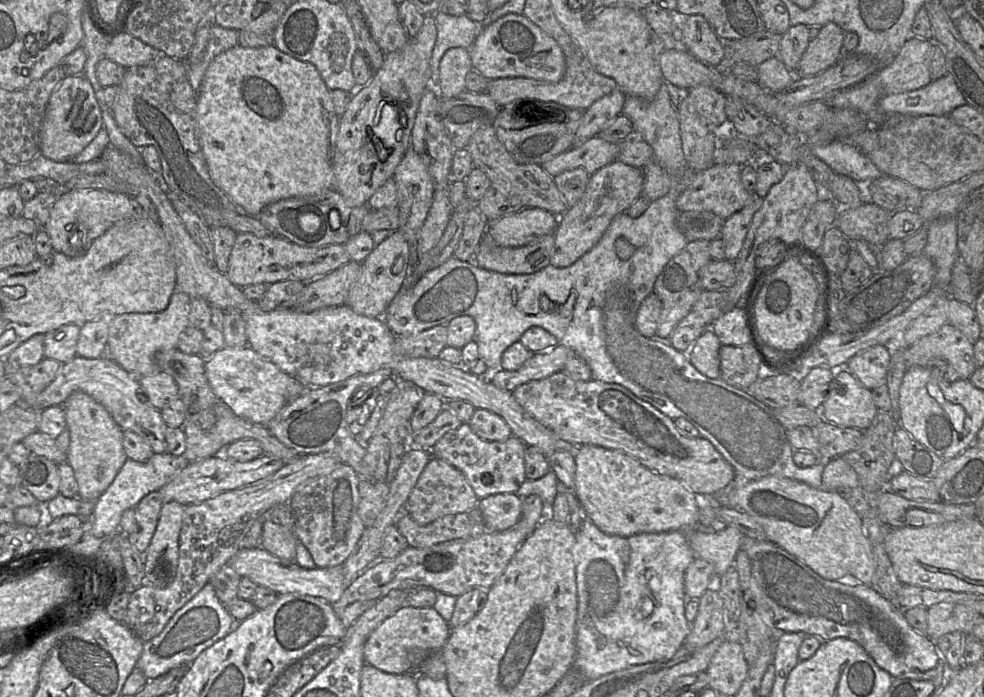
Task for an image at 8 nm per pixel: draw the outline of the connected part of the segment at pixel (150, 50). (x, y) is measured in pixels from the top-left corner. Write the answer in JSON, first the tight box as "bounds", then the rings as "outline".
{"bounds":[105,32,160,69],"outline":[[[128,32],[107,41],[105,51],[105,58],[114,61],[125,69],[148,65],[160,55],[158,50]]]}

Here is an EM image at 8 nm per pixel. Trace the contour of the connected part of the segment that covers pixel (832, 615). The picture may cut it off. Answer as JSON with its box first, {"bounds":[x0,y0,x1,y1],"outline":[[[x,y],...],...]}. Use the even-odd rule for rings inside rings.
{"bounds":[741,536,948,679],"outline":[[[745,536],[741,550],[749,556],[752,576],[764,595],[768,614],[777,631],[802,632],[809,636],[817,636],[823,642],[840,637],[855,641],[894,679],[947,679],[948,667],[938,651],[936,641],[915,631],[908,624],[904,611],[887,600],[873,586],[860,583],[851,585],[824,579],[799,558],[770,541],[759,541]]]}

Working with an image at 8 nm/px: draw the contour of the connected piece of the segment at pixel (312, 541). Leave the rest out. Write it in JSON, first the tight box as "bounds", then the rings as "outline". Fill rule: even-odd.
{"bounds":[288,463,366,568],"outline":[[[341,463],[331,473],[302,483],[288,503],[294,516],[294,534],[319,568],[343,565],[366,529],[358,514],[359,481],[356,471]]]}

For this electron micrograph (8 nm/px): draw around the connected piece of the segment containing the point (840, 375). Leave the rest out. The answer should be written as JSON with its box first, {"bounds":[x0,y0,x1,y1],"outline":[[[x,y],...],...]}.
{"bounds":[821,368,878,430],"outline":[[[847,368],[836,370],[831,388],[821,406],[823,419],[840,427],[867,430],[878,413],[872,390],[866,388]]]}

